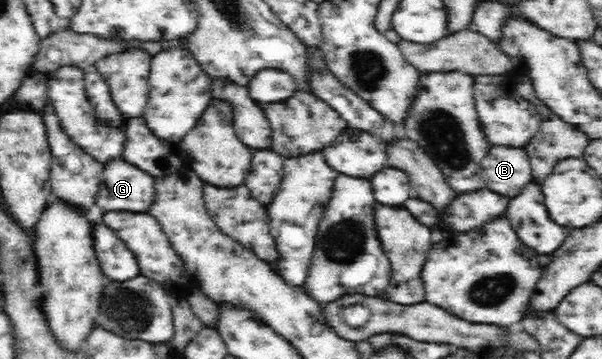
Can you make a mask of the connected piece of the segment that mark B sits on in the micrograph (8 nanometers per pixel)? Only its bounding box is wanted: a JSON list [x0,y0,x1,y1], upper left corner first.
[480,146,531,196]

